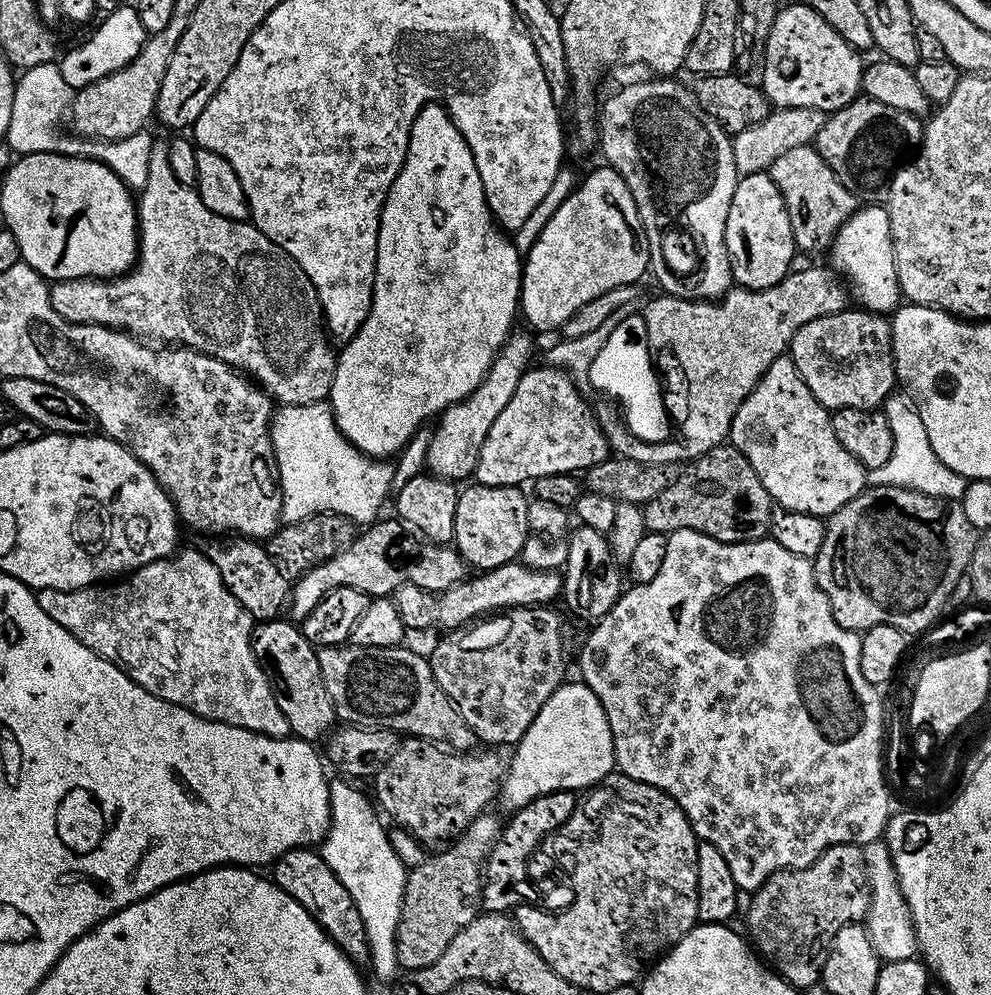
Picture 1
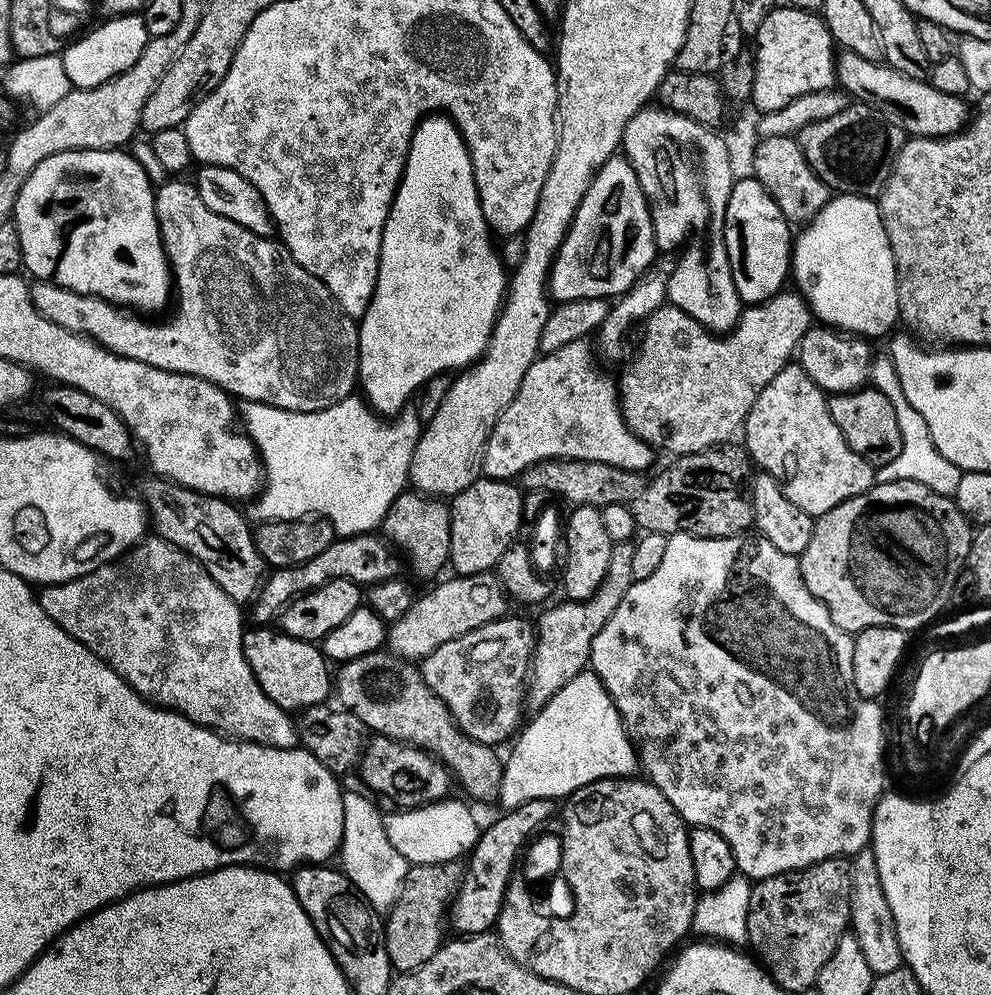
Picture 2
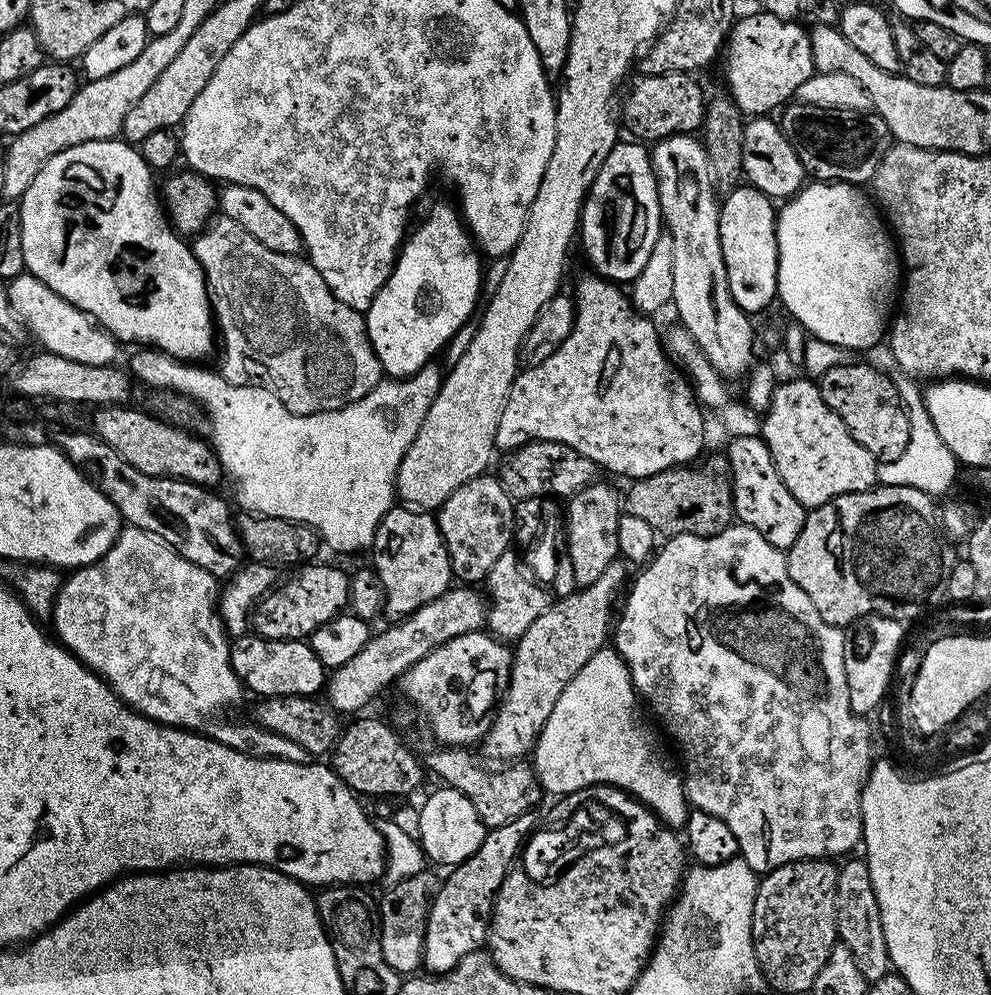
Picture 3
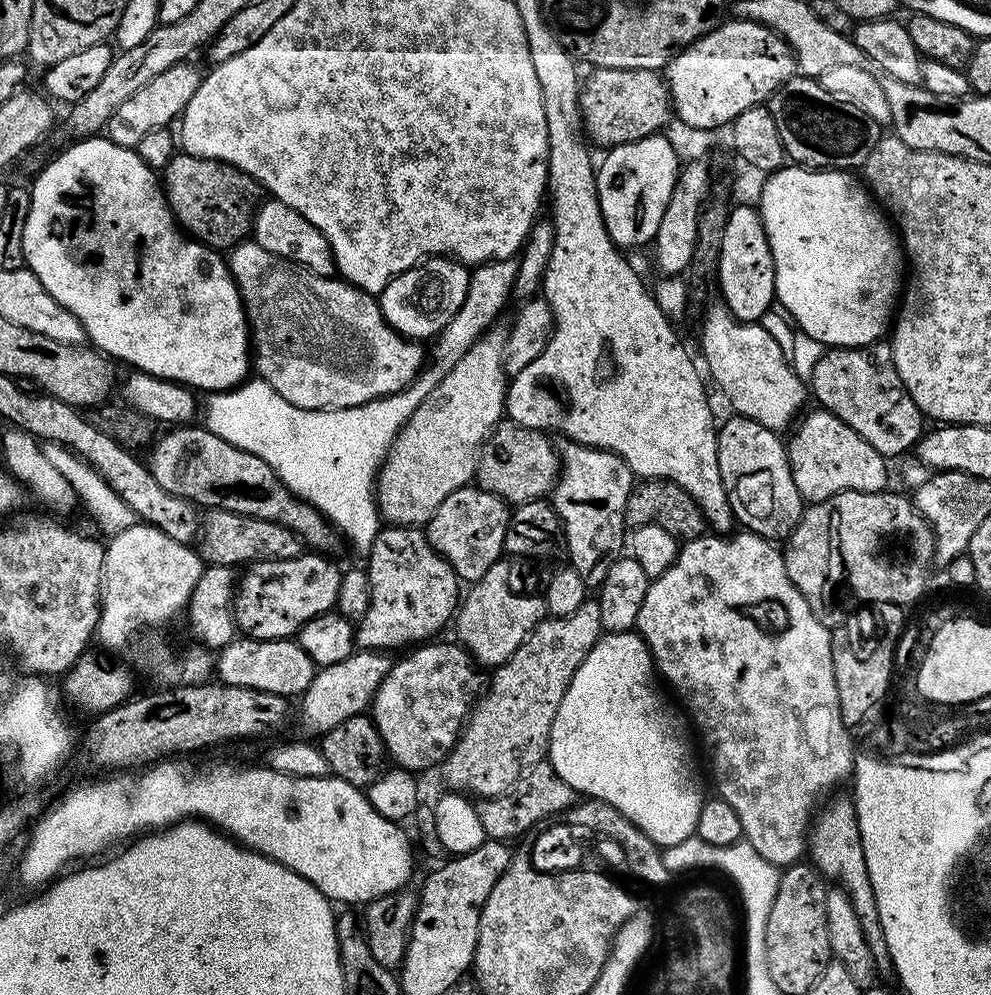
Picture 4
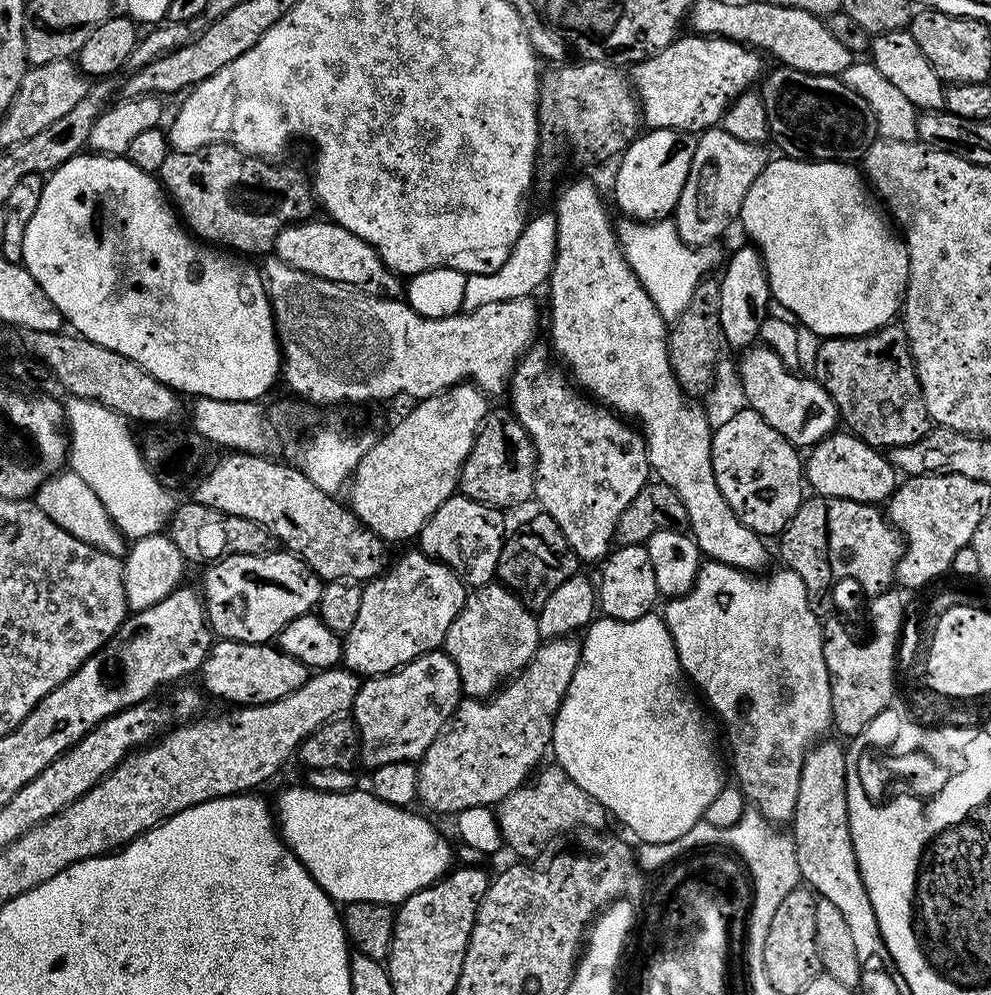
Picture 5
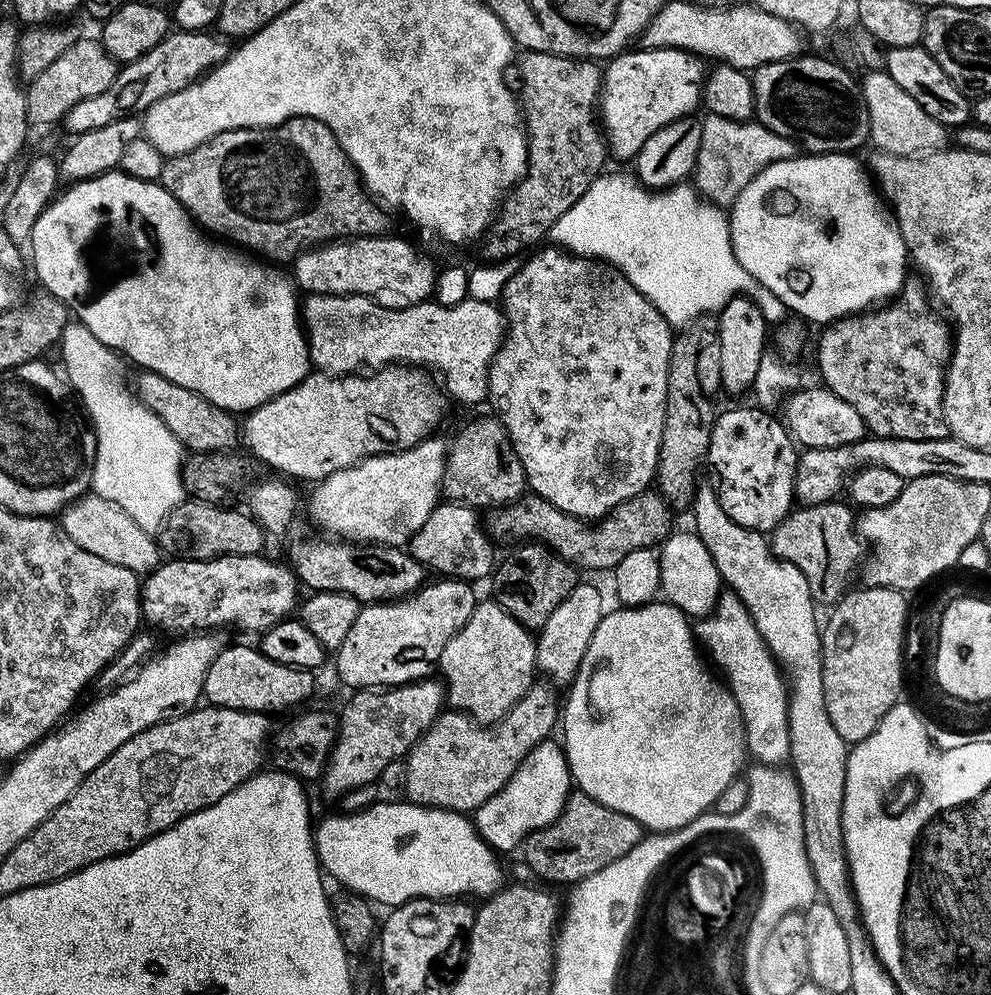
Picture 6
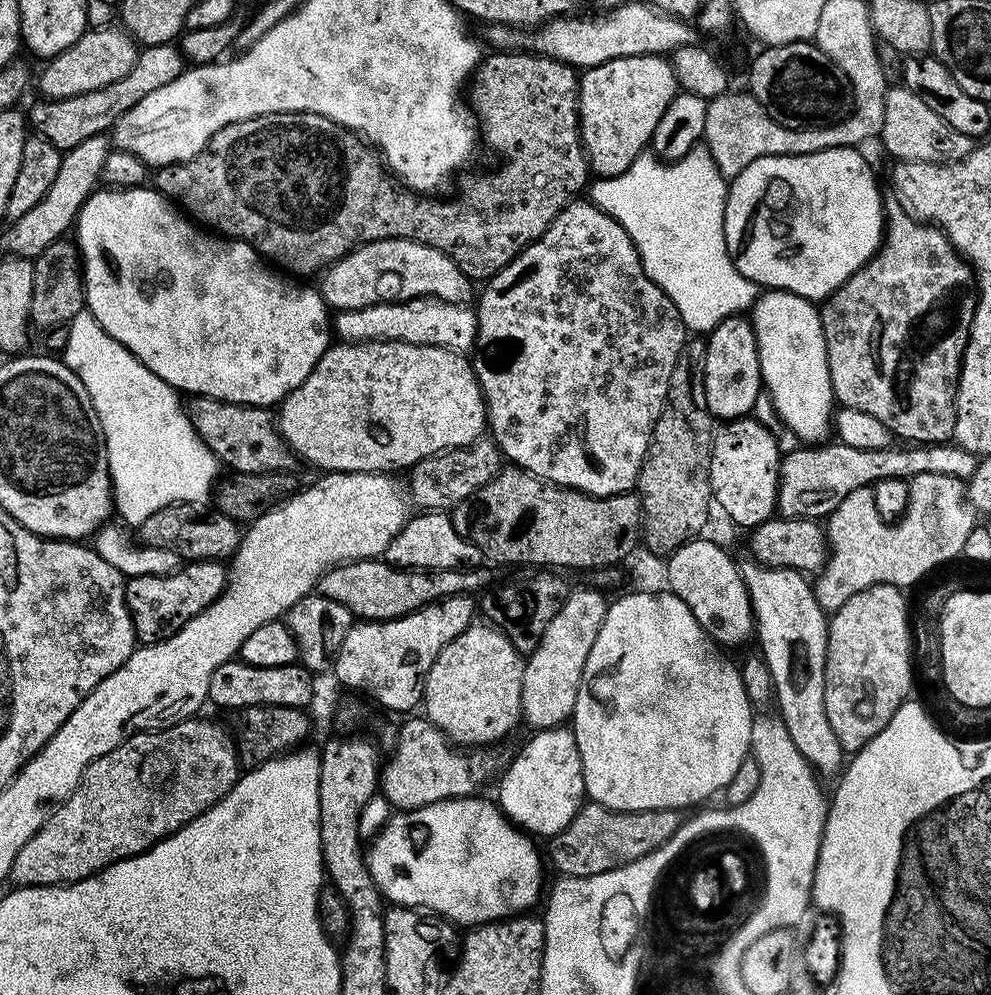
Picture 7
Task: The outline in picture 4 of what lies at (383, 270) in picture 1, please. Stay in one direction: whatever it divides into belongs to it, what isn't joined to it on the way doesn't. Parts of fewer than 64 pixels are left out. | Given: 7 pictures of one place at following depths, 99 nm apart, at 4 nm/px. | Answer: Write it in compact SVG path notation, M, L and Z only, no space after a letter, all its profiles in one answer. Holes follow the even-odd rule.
M429 258L394 278L379 293L384 320L398 333L413 342L431 341L439 336L450 318L462 306L468 289L470 272L465 265L451 258Z

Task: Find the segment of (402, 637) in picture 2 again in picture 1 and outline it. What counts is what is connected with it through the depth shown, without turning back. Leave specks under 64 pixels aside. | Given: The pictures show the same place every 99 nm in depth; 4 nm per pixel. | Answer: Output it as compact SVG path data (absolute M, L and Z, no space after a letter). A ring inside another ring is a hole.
M519 562L503 564L473 576L476 576L473 580L465 578L460 583L439 593L439 627L444 627L444 630L459 630L471 625L477 618L484 618L489 614L499 614L509 608L548 606L559 601L564 590L564 577L559 571L527 568Z

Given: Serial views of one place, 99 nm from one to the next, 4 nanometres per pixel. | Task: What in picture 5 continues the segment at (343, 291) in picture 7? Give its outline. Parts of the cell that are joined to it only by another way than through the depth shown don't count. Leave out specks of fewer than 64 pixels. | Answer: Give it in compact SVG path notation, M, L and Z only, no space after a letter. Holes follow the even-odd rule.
M309 218L299 224L288 224L276 235L275 259L286 262L298 270L335 284L347 284L372 295L397 297L402 290L401 279L382 262L374 248L350 234L341 224L327 218Z

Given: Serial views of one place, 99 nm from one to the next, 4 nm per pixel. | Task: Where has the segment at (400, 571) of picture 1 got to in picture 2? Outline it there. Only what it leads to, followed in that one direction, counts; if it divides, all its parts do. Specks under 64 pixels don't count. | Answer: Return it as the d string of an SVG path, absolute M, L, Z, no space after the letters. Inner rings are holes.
M365 534L337 538L330 546L326 546L326 550L322 550L322 554L306 562L285 568L272 568L262 585L262 591L251 605L250 611L256 619L253 621L260 626L271 625L290 601L295 600L297 596L303 596L306 592L313 592L314 589L330 583L331 580L346 578L353 580L355 584L367 586L374 582L399 577L400 564L402 568L401 557L394 551L393 545L379 535Z

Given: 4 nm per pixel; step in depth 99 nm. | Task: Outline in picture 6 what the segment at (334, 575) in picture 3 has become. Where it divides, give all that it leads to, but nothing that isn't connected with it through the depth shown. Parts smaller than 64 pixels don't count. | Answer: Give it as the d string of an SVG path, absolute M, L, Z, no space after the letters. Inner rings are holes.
M267 555L215 556L212 560L165 559L143 577L140 586L140 615L143 623L153 624L164 632L188 634L193 630L220 630L223 624L233 624L248 632L262 634L279 620L287 620L297 611L302 585L287 563L267 560Z

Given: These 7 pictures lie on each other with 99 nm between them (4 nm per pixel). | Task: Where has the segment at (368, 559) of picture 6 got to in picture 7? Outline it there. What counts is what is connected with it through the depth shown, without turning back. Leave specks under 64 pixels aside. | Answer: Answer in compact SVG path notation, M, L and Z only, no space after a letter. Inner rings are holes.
M380 558L358 560L337 564L335 568L324 573L318 592L334 602L342 602L342 606L346 606L346 610L350 610L353 617L361 621L397 620L433 604L435 600L476 594L489 587L488 576L482 569L467 568L450 572L429 572L422 568L396 568Z

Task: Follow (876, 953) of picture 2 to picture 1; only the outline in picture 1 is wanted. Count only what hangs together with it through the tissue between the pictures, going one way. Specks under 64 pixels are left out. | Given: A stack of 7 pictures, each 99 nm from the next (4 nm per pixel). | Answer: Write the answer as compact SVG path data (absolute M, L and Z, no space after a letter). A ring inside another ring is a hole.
M881 838L863 845L866 878L870 886L870 906L864 915L863 925L870 938L870 946L884 962L906 962L917 955L916 931L910 906L900 889L900 879L890 858L887 839Z

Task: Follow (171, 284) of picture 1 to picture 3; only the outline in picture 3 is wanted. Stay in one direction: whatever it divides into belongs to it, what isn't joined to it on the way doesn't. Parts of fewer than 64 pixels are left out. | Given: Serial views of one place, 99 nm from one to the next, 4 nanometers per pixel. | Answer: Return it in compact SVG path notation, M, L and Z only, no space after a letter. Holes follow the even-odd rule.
M223 214L209 220L207 228L191 241L190 247L204 271L204 281L208 283L208 294L212 301L214 324L218 329L218 344L219 347L220 344L224 347L220 352L218 368L230 383L264 385L273 392L279 402L282 402L282 406L286 410L290 410L296 415L314 415L324 411L336 411L344 408L350 402L370 394L370 390L374 390L380 385L382 369L374 354L374 346L368 337L368 321L365 313L354 310L350 306L346 306L346 302L339 300L330 290L330 286L326 286L322 274L318 274L318 270L314 270L314 266L309 260L301 258L299 255L278 254L278 250L270 250L270 246L262 246L262 242L258 242L258 238L246 234L246 230L242 230L242 226L238 226L238 222L226 218ZM25 274L7 281L6 287L13 316L36 335L36 340L40 343L39 347L43 351L53 352L74 362L82 362L86 366L106 366L117 363L116 337L101 328L89 312L83 312L78 306L66 302L62 294L54 294L54 290L46 286L46 282L31 274Z

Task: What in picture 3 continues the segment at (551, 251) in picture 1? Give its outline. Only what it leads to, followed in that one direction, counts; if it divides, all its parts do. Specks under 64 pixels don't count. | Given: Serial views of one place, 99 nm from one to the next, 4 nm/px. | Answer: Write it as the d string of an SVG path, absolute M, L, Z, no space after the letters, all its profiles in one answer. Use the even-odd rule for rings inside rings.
M640 142L628 143L632 144L617 143L610 150L606 162L602 162L602 170L598 170L598 178L594 178L592 188L584 199L584 210L580 213L578 229L578 244L584 247L584 256L592 267L589 269L595 275L613 282L631 282L638 274L642 274L642 266L646 266L646 258L650 258L654 242L658 242L662 235L660 199L649 149Z

